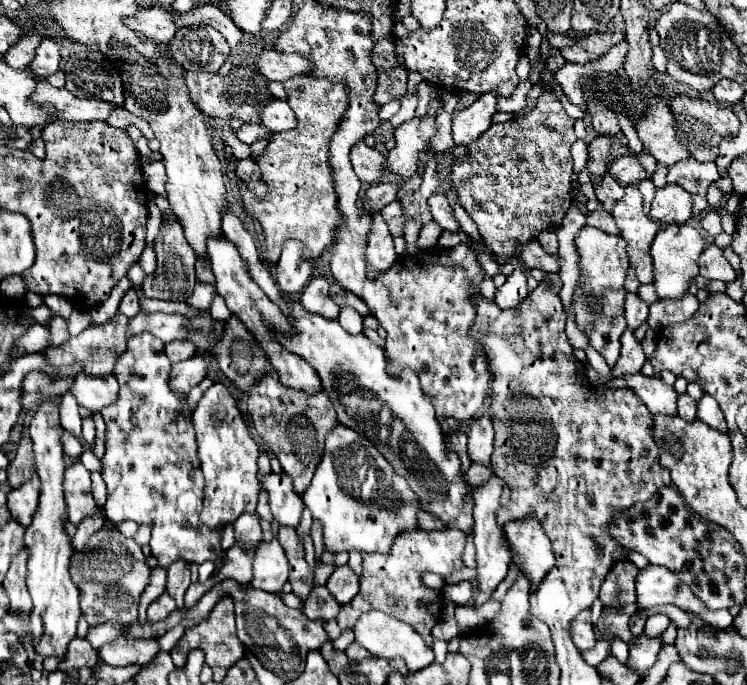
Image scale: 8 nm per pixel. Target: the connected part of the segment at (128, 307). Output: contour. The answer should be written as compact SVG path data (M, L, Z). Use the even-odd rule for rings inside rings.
M129 288L127 294L125 294L125 298L121 300L121 304L119 304L119 312L125 314L127 318L133 318L133 316L137 316L137 314L141 312L139 296L137 296L137 292L135 292L133 288Z

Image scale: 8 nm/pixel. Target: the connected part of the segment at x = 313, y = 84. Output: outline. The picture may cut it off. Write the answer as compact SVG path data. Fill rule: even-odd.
M293 76L293 78L297 78L295 84L291 80L287 80L283 85L288 96L287 102L295 112L299 124L297 124L297 128L293 128L285 134L273 134L265 152L257 158L257 164L261 168L261 180L267 186L267 194L263 198L257 198L244 182L238 181L238 186L247 214L257 218L257 222L263 228L267 248L281 246L285 240L295 238L295 240L301 240L305 246L303 258L315 260L323 254L323 250L327 246L333 244L333 232L341 220L341 214L337 208L337 194L333 188L329 162L327 162L329 160L327 144L329 144L329 136L333 134L333 130L337 130L337 120L341 120L341 116L345 114L349 100L347 100L347 92L345 92L345 88L341 88L341 84L329 84L329 80L313 80L311 76Z

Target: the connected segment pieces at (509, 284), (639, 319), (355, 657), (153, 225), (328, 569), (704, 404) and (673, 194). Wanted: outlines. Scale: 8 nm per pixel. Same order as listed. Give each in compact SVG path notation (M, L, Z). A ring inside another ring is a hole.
M515 268L513 274L507 278L507 282L497 288L495 302L499 308L515 308L527 298L527 278L521 268Z
M627 294L625 300L625 318L629 330L637 330L649 316L649 306L637 296L637 294Z
M354 641L348 646L346 654L348 658L350 658L351 661L355 663L374 657L370 652L365 650L363 647L357 645L356 641Z
M153 200L147 204L147 210L149 210L149 216L147 216L147 244L151 246L155 236L157 236L157 230L161 228L163 214L161 214L161 210L157 208L157 204Z
M317 562L317 568L315 568L315 586L325 586L327 580L331 578L331 574L335 572L337 566L331 566L331 564L323 564L323 562Z
M703 396L701 402L699 402L699 420L705 422L707 426L711 426L713 430L719 430L723 434L727 434L727 424L725 424L725 418L723 418L723 412L719 408L719 404L711 398L711 396Z
M667 184L657 190L651 204L651 216L667 224L685 224L691 218L693 198L677 184Z

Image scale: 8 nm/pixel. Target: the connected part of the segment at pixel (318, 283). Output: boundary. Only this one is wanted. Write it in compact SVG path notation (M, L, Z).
M313 278L305 290L303 290L303 296L301 296L301 304L313 312L313 314L319 314L327 320L337 320L339 316L339 306L333 302L331 294L329 294L329 282L325 278Z

